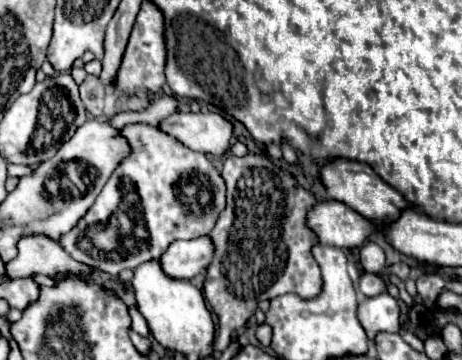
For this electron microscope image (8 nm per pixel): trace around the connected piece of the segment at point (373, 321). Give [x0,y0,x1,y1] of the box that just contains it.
[358,294,398,342]

